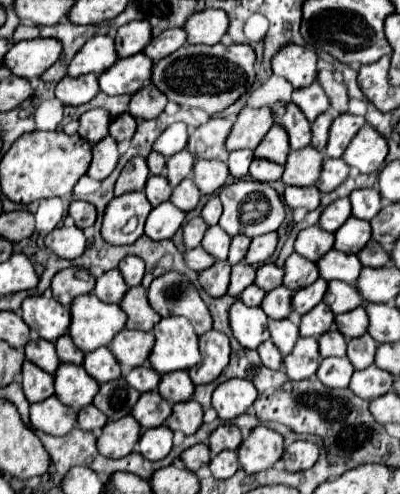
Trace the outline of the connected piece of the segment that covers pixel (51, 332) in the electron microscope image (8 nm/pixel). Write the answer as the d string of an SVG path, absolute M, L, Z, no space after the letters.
M46 295L26 297L22 303L22 317L32 331L48 341L66 335L66 329L70 327L70 311Z

